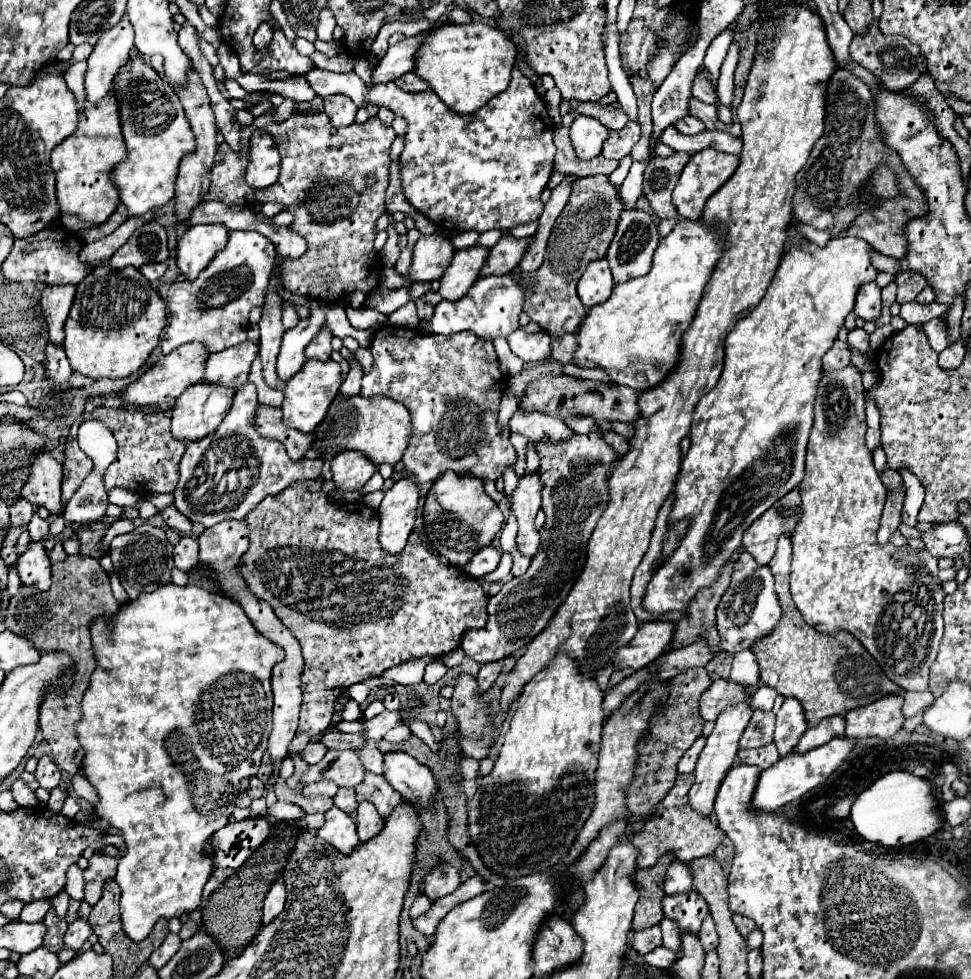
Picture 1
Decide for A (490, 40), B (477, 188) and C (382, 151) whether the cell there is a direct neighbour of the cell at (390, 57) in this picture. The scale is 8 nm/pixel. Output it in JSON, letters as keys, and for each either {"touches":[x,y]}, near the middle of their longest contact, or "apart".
{"A":{"touches":[415,52]},"B":{"touches":[383,82]},"C":"apart"}

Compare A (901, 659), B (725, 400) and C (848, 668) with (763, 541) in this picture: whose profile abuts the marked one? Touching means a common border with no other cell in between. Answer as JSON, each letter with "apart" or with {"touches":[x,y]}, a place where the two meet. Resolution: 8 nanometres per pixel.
{"A":{"touches":[800,510]},"B":{"touches":[762,514]},"C":{"touches":[776,545]}}

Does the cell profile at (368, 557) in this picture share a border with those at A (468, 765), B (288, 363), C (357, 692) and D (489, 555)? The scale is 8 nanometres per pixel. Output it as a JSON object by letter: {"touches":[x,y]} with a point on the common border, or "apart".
{"A":"apart","B":"apart","C":{"touches":[353,684]},"D":{"touches":[470,575]}}

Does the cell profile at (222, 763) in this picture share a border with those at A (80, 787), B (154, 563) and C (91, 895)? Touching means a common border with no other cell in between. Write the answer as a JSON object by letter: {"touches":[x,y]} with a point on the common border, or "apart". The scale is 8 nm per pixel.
{"A":{"touches":[91,785]},"B":{"touches":[149,592]},"C":{"touches":[116,867]}}

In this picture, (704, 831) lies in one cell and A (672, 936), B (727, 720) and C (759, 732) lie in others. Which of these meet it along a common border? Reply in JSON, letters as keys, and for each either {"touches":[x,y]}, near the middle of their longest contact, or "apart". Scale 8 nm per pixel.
{"A":"apart","B":{"touches":[690,805]},"C":"apart"}

